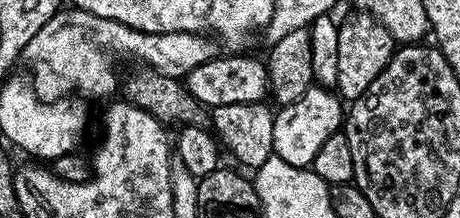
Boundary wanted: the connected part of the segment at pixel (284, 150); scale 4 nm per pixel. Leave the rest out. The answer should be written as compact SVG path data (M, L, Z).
M319 85L309 87L298 101L280 107L275 112L274 145L272 146L275 158L286 161L286 165L311 168L318 149L326 141L326 137L337 134L341 130L346 118L345 108L342 106L339 94L329 88Z

